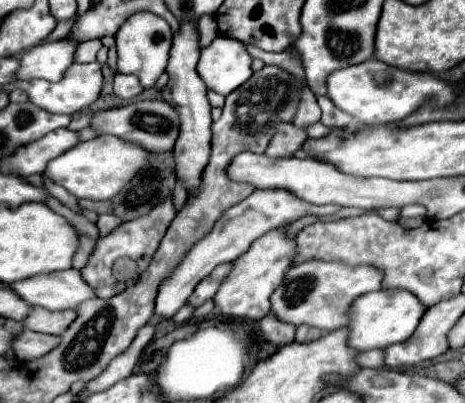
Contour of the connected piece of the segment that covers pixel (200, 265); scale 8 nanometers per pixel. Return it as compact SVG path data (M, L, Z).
M254 190L252 196L248 196L246 200L242 200L240 204L232 206L230 210L224 212L224 216L214 224L212 232L208 236L204 236L190 252L188 256L182 260L182 264L174 270L174 274L162 282L160 290L158 290L158 298L156 298L156 310L154 314L172 318L190 298L190 294L194 292L196 284L206 278L218 264L222 262L232 262L238 256L242 256L254 240L258 240L260 236L264 236L266 232L270 232L272 228L278 228L282 224L288 224L292 220L298 220L300 216L332 216L340 210L340 206L328 204L328 206L312 206L304 200L300 200L296 194L288 192L288 190Z

